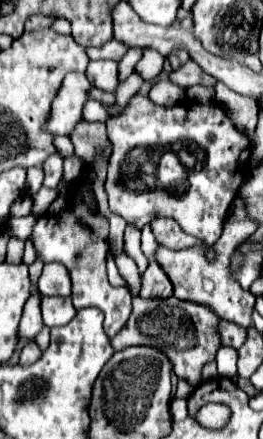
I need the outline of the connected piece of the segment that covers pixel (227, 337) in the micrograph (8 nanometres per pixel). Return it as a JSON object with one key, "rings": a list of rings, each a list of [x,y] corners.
{"rings":[[[222,320],[222,344],[240,348],[244,342],[246,342],[246,328],[242,328],[234,322]]]}

